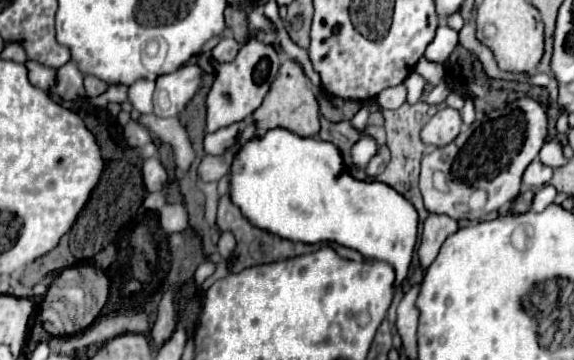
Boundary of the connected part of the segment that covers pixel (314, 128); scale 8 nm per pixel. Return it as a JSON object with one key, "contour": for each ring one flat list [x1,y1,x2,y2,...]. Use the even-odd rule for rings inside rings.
{"contour":[[296,60,282,62,278,76,274,78,264,102,254,112,254,120,258,122,258,136,262,136,264,130,270,130,270,128,276,128,276,126,288,128,288,130,292,130,300,136,316,136,318,134,318,130,320,130,318,98,312,92,302,66]]}

